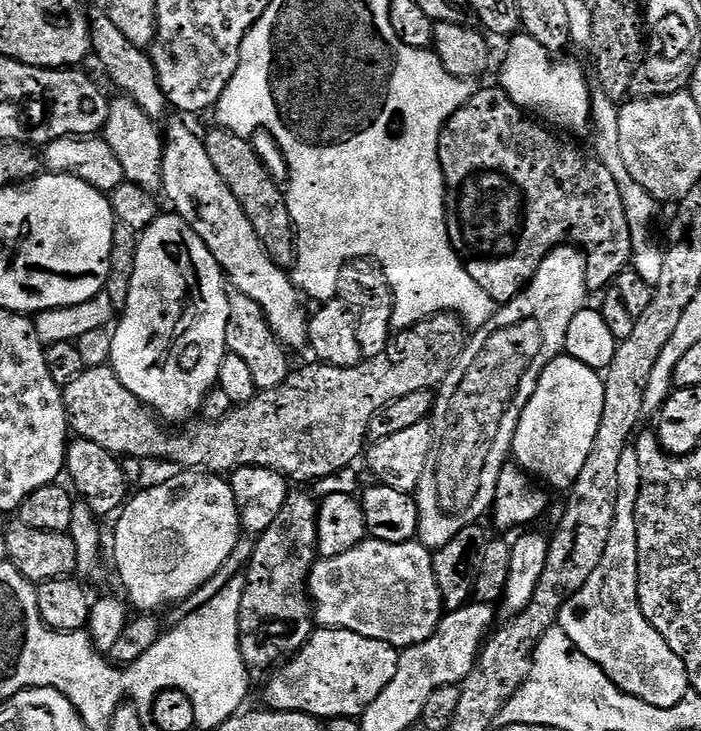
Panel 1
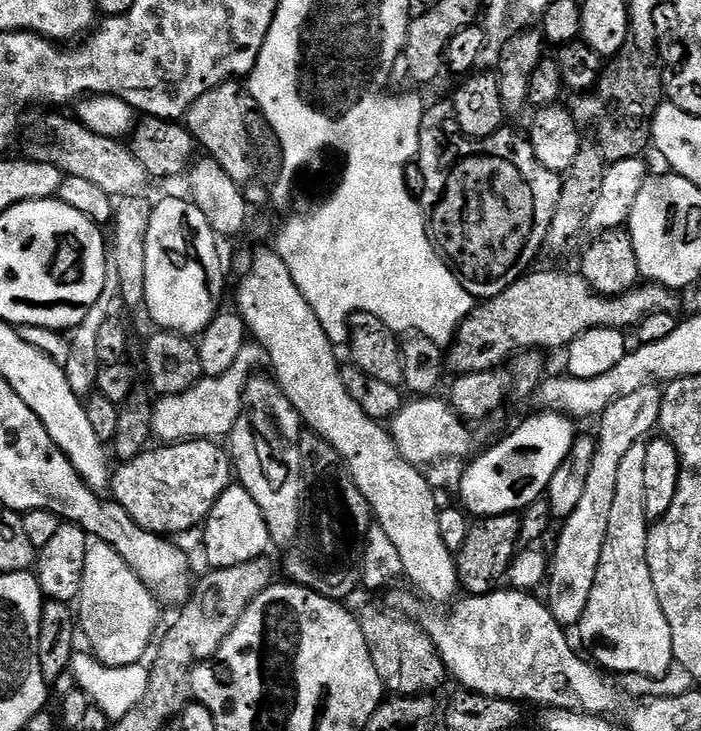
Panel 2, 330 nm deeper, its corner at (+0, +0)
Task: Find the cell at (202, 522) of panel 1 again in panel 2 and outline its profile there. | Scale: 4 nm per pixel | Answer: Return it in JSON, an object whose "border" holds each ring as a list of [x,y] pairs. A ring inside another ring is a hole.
{"border":[[[99,542],[89,543],[86,570],[82,570],[79,604],[79,631],[83,638],[88,639],[90,652],[105,666],[130,666],[141,663],[149,655],[157,635],[156,627],[160,624],[162,605],[136,577],[134,570],[130,570],[116,548]]]}

